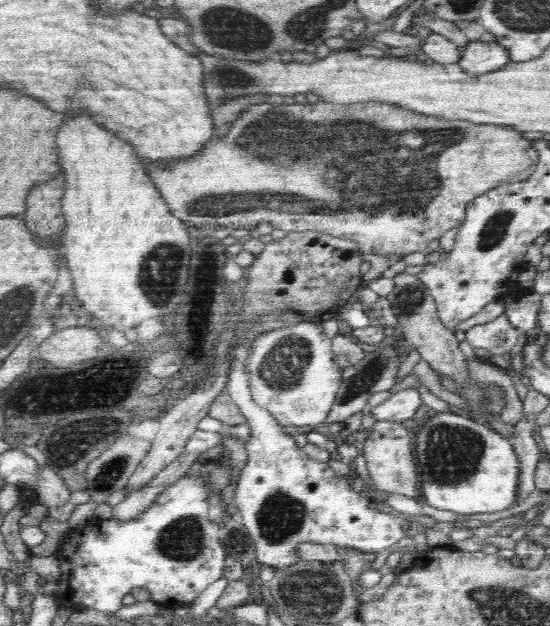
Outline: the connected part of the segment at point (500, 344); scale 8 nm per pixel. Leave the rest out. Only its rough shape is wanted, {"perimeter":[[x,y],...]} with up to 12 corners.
{"perimeter":[[502,313],[464,333],[475,350],[504,356],[519,330]]}

